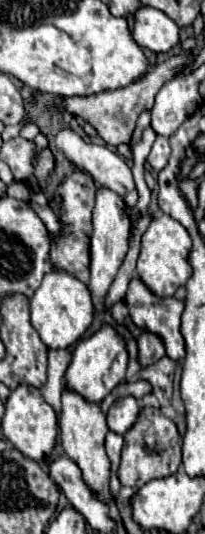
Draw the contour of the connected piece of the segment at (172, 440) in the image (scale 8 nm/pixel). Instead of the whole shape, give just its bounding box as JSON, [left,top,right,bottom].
[118,407,182,489]

